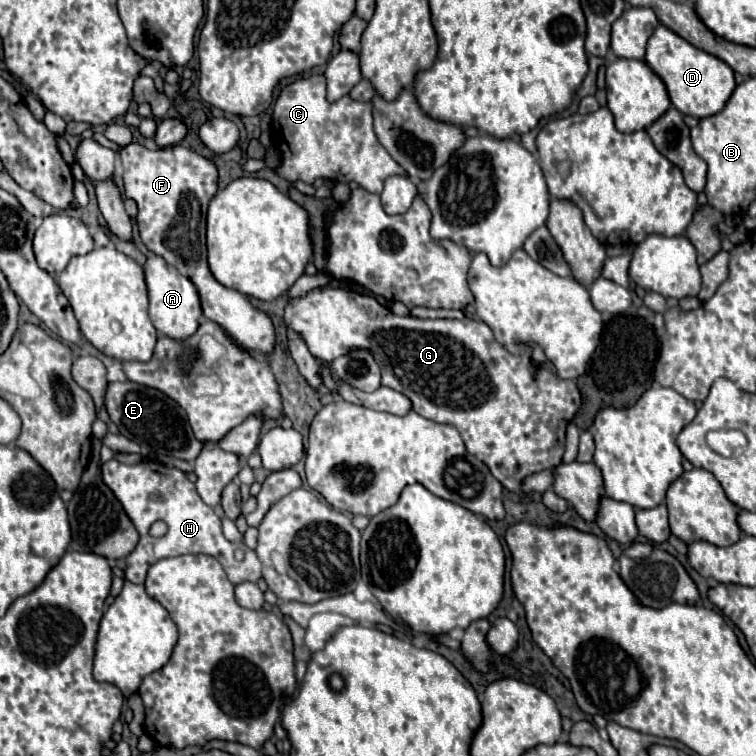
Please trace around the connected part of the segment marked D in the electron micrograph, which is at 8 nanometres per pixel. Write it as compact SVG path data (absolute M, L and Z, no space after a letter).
M659 26L649 38L645 62L653 68L655 74L663 78L669 90L671 104L681 114L689 114L693 118L707 118L707 116L721 112L721 108L725 108L729 96L733 94L737 86L735 74L729 68L729 64L725 64L713 54L707 54L695 48L693 44L689 44L687 40L683 40L681 36L677 36L673 30L665 26Z

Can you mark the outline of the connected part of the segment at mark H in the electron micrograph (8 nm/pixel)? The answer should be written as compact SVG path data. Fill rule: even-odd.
M113 458L101 466L101 474L105 484L109 484L113 494L123 504L127 516L133 520L141 536L135 550L125 558L127 562L125 578L129 582L143 584L147 578L147 570L151 568L153 562L161 558L183 556L183 554L209 554L217 558L233 584L257 582L263 576L263 564L257 558L257 554L249 550L243 542L235 544L223 536L221 520L215 516L213 508L207 506L197 496L197 490L193 482L189 482L185 472L177 468L169 468L155 460L143 460L135 466L127 466ZM157 520L163 520L169 526L163 538L153 538L149 534L149 526Z

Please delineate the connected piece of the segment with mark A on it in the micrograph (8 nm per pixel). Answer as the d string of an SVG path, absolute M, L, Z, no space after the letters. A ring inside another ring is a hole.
M159 256L147 258L145 280L147 280L147 290L149 290L149 318L153 326L157 328L157 332L173 340L185 340L193 336L203 316L201 300L199 300L199 292L195 284L189 278L183 280L183 276L173 266L165 264L165 260L161 260Z

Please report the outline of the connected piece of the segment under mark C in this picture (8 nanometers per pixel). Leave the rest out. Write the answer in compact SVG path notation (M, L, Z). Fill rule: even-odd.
M313 74L309 78L297 78L291 84L285 84L275 100L273 114L271 114L271 132L277 148L283 154L281 166L275 170L281 178L289 182L307 182L313 184L317 178L333 180L333 182L357 182L367 192L379 194L383 190L385 178L393 174L407 176L407 172L389 156L389 152L383 148L383 144L377 140L377 134L373 130L373 102L359 102L351 96L343 96L337 102L329 102L325 98L325 76Z

